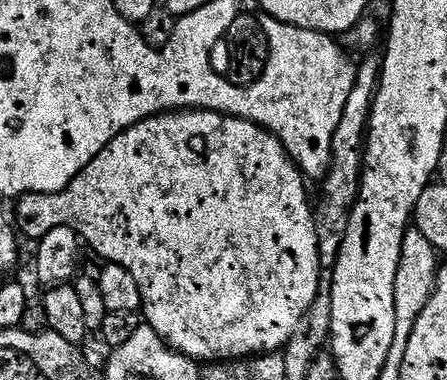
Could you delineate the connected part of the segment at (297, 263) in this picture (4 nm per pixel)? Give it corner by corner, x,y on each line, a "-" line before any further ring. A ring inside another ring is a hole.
183,108
177,112
159,112
153,118
145,118
142,122
138,122
135,126
129,126
125,132
118,134
106,146
106,150
96,156
96,160
92,160
92,164
88,164
88,168
84,168
84,172
80,172
74,179
66,185
66,187
55,194
24,194
17,199
16,206
18,206
18,218
16,214
16,226
23,235
26,234
33,240
39,240
45,237
48,232
52,232
54,228
61,226
68,226
77,224
79,227
87,226
88,229
94,233
94,250
100,257
106,258
107,263
115,266
122,266
130,271
142,288
142,308
141,313
146,314
145,321
167,342
173,349
177,350
179,354
185,354
187,358
195,360
241,360
251,356
265,354
267,352
281,351
294,334
299,333
303,329
306,320
306,314
312,308
314,302
317,300
320,287
322,285
322,271
324,265
321,258
321,244
320,244
320,226
316,221
316,210
310,207
310,198
306,195
307,179
304,177
302,171
299,169
298,163
288,153
286,147
283,145
281,139
275,137
269,130
261,127
256,122
248,122
244,118
231,118
228,114
220,114
217,110
195,110
193,108

